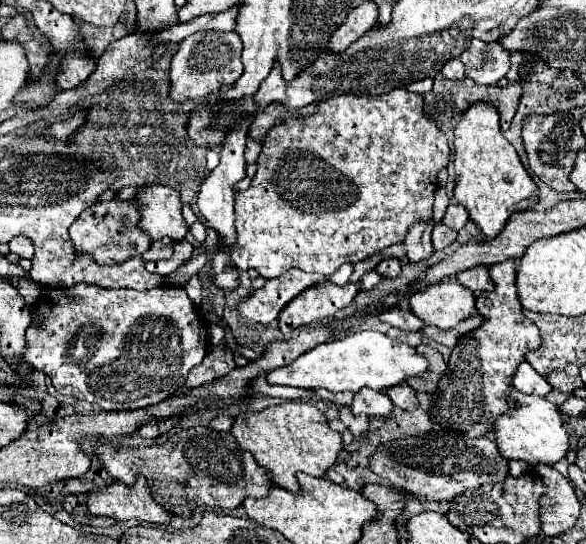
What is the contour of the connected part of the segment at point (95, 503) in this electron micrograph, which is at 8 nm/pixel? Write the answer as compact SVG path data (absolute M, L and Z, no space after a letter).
M143 474L137 476L133 486L115 480L105 488L93 488L87 494L87 508L93 516L111 516L117 522L139 520L169 524L169 512L151 498Z

